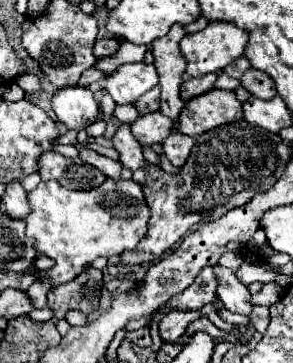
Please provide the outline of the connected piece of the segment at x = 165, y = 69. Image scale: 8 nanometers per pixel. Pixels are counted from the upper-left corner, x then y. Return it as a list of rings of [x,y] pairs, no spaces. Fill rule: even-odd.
[[[171,27],[171,31],[153,43],[153,65],[159,73],[159,87],[161,87],[161,113],[177,119],[183,101],[179,99],[179,85],[181,75],[185,71],[185,57],[179,51],[179,41],[183,39],[183,27]]]

